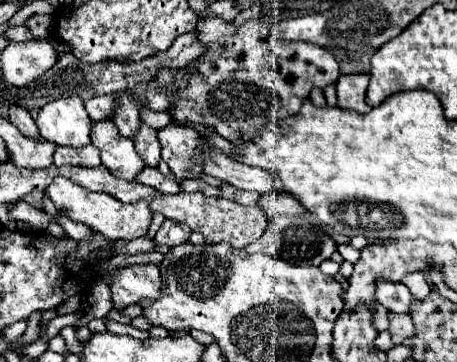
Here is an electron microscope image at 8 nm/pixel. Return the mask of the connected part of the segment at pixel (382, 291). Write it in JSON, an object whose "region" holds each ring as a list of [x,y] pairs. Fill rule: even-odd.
{"region":[[[379,280],[377,282],[377,292],[375,298],[379,304],[383,304],[387,310],[395,314],[409,314],[411,312],[411,302],[413,294],[407,290],[405,284],[401,282],[389,282],[389,280]],[[399,288],[403,288],[399,292]]]}

